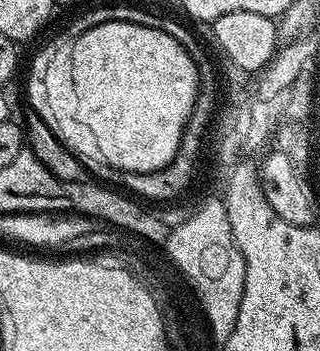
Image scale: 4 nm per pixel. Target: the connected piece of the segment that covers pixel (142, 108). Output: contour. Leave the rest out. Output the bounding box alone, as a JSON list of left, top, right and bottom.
[75,21,198,173]

